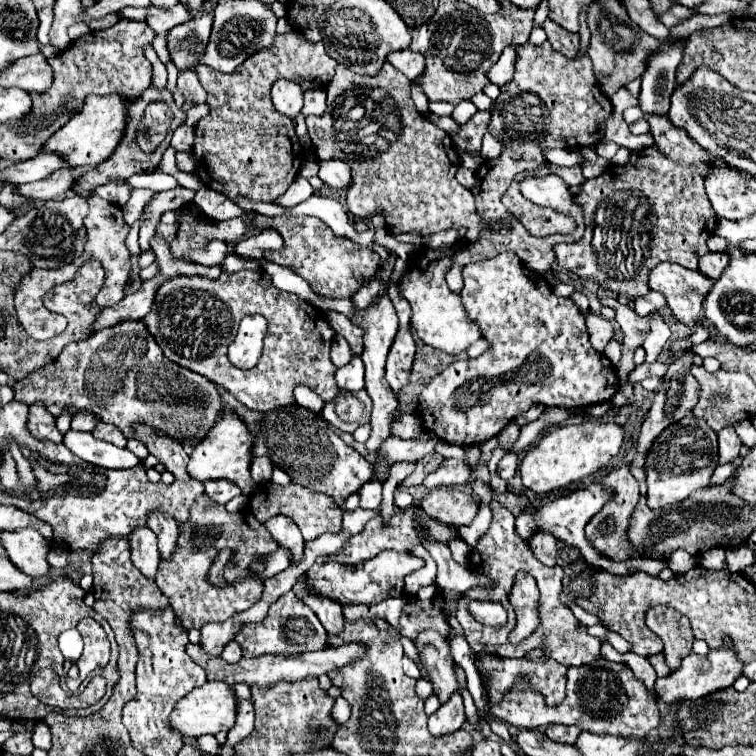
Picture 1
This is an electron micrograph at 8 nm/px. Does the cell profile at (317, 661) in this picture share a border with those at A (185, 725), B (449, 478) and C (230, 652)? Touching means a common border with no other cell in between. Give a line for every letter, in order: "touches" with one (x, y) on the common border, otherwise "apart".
A: touches (220, 681)
B: apart
C: touches (228, 661)

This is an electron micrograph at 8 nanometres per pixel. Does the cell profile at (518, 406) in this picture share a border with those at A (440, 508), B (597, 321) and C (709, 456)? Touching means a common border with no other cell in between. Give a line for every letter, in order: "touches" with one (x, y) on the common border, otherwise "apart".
A: apart
B: touches (589, 336)
C: apart

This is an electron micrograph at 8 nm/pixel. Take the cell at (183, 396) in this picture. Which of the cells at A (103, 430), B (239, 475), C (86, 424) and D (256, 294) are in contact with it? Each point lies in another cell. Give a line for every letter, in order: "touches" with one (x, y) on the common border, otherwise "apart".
A: touches (115, 427)
B: touches (206, 434)
C: touches (89, 413)
D: touches (173, 360)

